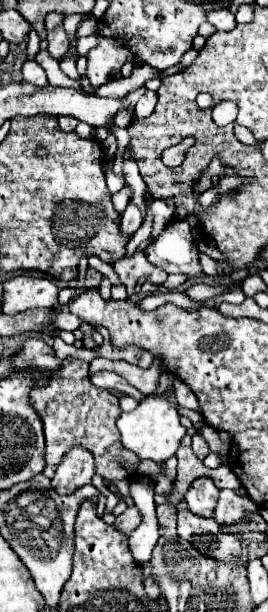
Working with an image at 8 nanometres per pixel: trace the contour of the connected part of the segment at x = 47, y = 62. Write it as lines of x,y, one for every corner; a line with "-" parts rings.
40,50
40,52
36,54
34,60
46,70
46,74
48,74
48,82
60,82
60,86
68,86
68,88
76,88
76,90
80,90
78,80
70,80
70,78
60,70
58,60
54,60
46,50

